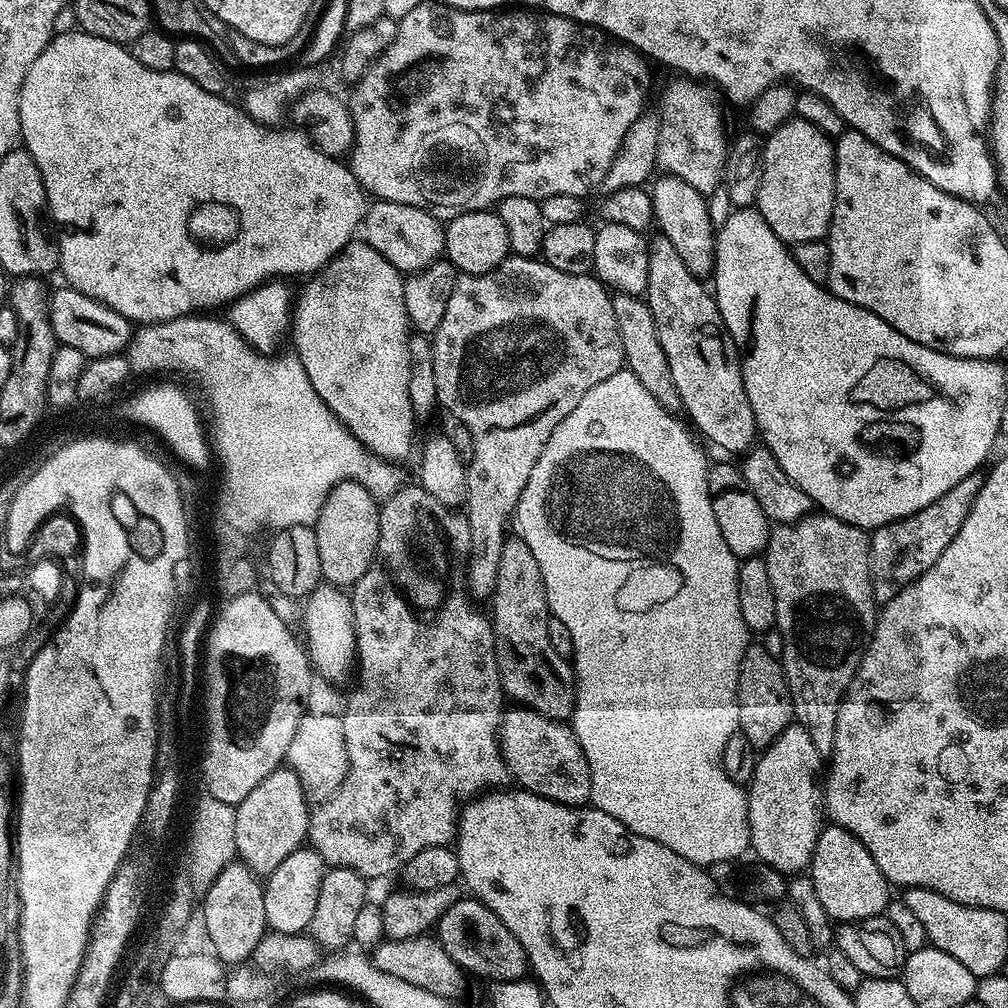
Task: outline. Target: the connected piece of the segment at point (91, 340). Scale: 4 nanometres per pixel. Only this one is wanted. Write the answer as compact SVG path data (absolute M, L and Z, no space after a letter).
M63 287L56 293L53 291L48 302L49 324L56 335L57 345L74 346L74 350L82 350L86 358L123 353L134 331L130 321L100 300L82 294L77 288Z

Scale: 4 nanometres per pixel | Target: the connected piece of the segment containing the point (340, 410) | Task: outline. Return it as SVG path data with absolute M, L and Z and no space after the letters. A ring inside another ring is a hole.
M366 242L347 244L326 267L321 268L305 283L309 284L305 286L301 296L299 293L294 304L290 332L291 339L294 338L296 342L295 355L306 370L306 378L310 378L310 386L314 386L314 390L318 390L318 398L322 398L322 402L326 402L328 409L348 427L350 434L354 434L354 438L358 438L360 444L387 462L400 462L398 460L404 460L411 454L412 439L416 436L416 423L418 423L416 411L413 410L410 402L410 362L412 356L408 353L410 325L404 301L404 281L405 277L402 273L393 264L386 262L386 258L382 258L382 254L378 254L378 250L374 250L374 246L370 246Z

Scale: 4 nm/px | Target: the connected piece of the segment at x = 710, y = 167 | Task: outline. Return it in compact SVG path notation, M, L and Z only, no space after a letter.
M676 78L676 81L669 86L664 92L664 101L660 104L658 115L660 117L660 133L658 134L658 165L667 175L682 178L682 182L690 182L690 186L694 186L694 190L698 190L698 194L704 197L714 194L716 188L721 187L722 177L724 175L724 163L728 160L728 149L730 147L729 137L724 137L724 120L720 117L720 108L716 105L716 100L712 97L713 89L705 86L703 83L697 82L691 78Z

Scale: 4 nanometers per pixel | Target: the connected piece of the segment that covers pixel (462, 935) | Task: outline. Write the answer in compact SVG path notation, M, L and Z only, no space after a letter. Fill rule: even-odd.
M461 898L442 914L436 923L434 935L439 940L442 950L465 973L473 972L484 980L503 982L506 980L523 980L529 971L528 955L522 950L522 942L510 934L506 922L494 914L481 900Z

